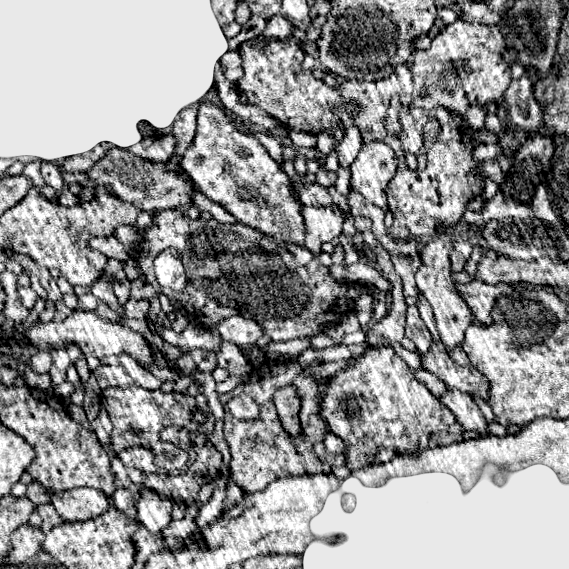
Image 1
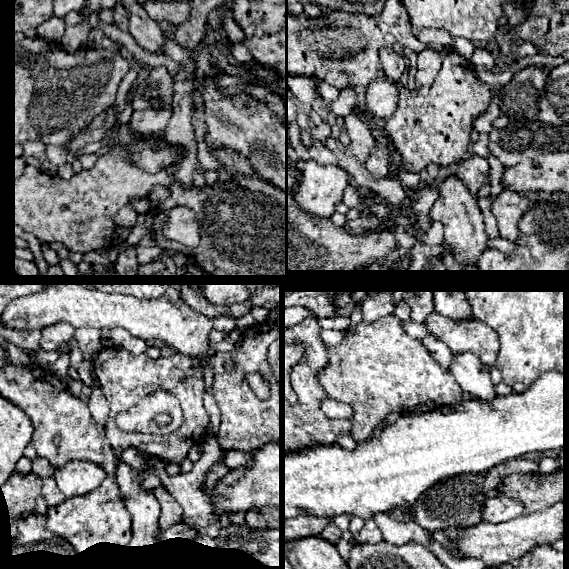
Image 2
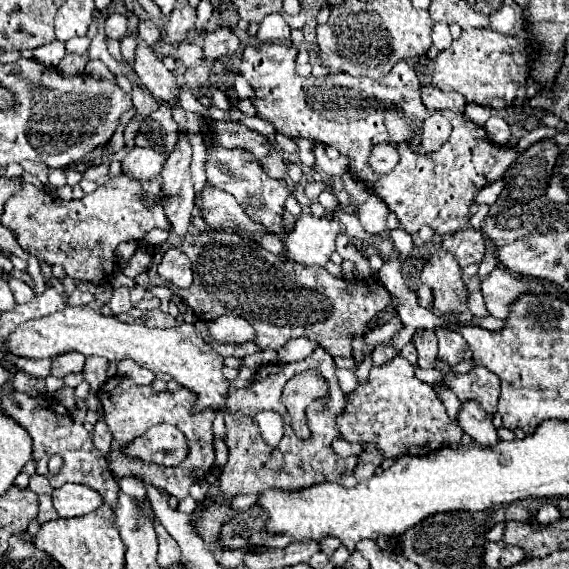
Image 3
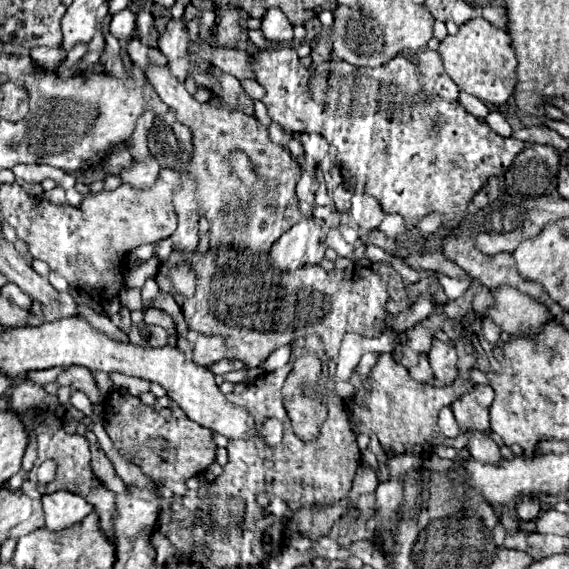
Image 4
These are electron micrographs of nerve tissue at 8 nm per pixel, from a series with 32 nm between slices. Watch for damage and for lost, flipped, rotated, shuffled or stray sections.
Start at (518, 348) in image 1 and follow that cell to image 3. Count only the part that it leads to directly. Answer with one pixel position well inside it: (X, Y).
(554, 363)

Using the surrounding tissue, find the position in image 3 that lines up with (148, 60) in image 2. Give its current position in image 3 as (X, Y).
(151, 98)

